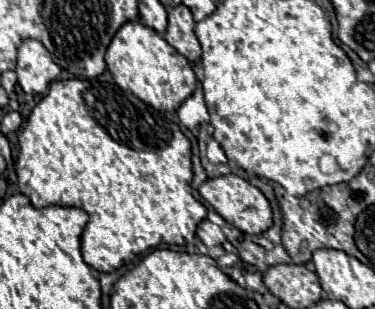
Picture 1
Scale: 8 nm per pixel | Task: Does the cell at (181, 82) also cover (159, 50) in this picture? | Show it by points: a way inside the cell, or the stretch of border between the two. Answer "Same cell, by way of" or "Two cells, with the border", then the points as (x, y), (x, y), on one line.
Same cell, by way of (170, 66)

